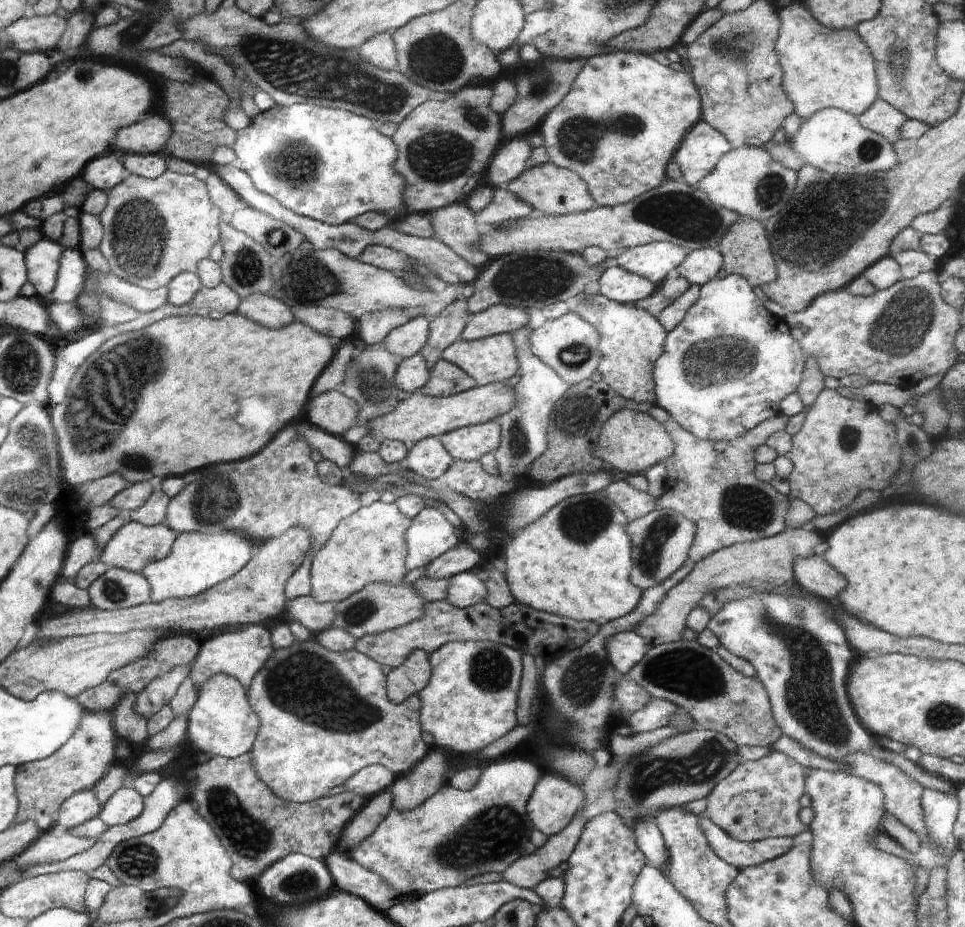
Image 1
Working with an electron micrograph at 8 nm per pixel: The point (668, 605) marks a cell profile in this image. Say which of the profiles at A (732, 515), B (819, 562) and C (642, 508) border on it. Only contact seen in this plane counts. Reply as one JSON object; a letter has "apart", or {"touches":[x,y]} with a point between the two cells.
{"A":{"touches":[735,543]},"B":{"touches":[800,557]},"C":"apart"}

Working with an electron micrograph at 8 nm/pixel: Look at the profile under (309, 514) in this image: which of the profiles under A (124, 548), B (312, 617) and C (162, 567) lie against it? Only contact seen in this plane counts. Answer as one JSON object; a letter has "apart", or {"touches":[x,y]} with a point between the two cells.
{"A":{"touches":[171,527]},"B":{"touches":[299,597]},"C":{"touches":[223,529]}}

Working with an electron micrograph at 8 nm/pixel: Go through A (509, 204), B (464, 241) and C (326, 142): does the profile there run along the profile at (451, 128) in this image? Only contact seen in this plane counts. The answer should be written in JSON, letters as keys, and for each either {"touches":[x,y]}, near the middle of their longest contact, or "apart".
{"A":"apart","B":{"touches":[438,208]},"C":{"touches":[399,172]}}

